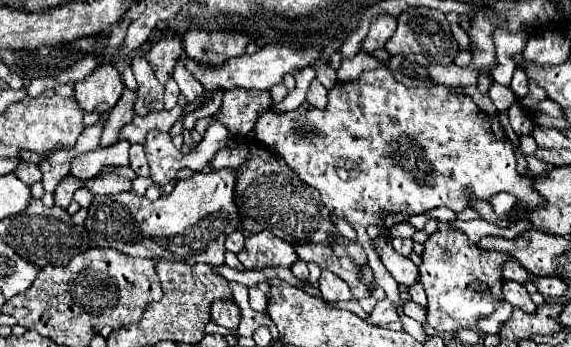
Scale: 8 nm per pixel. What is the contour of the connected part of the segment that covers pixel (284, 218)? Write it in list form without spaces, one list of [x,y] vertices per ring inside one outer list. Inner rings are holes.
[[[229,137],[227,147],[233,149],[237,145],[247,145],[249,155],[237,171],[237,191],[235,203],[241,211],[241,227],[249,233],[257,231],[273,231],[279,239],[285,239],[291,245],[297,243],[327,243],[329,235],[339,235],[339,229],[331,221],[329,211],[321,203],[317,189],[303,183],[295,173],[285,165],[285,161],[269,151],[265,145],[257,143],[253,137]]]

